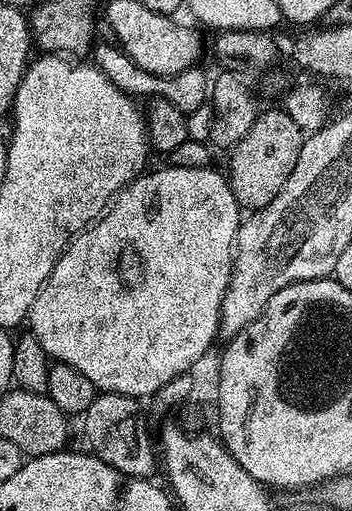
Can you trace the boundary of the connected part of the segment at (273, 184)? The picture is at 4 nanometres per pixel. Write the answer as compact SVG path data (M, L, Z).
M284 108L269 111L266 109L257 115L250 131L229 154L231 156L227 177L238 206L252 212L271 204L271 200L279 196L283 184L287 184L287 176L291 176L295 168L295 160L299 160L299 152L305 140L306 135L302 128Z

